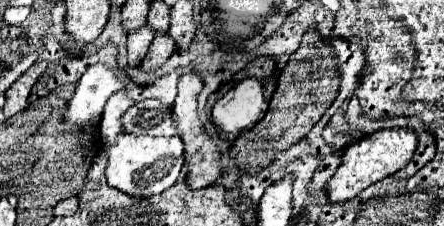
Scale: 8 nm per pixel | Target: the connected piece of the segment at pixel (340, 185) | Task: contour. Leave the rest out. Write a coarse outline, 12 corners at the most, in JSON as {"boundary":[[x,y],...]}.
{"boundary":[[407,127],[351,143],[329,181],[333,203],[353,199],[411,161]]}

